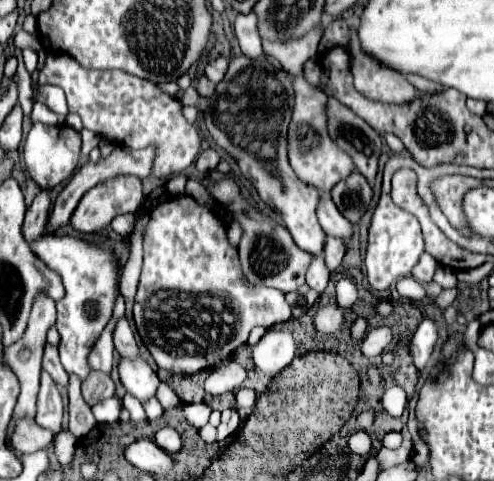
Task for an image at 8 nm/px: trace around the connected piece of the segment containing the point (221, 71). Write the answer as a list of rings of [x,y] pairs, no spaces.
[[[219,57],[219,59],[213,59],[207,67],[205,67],[205,75],[209,81],[213,81],[215,85],[221,81],[221,77],[225,77],[227,73],[227,67],[229,67],[229,59],[227,57]]]

